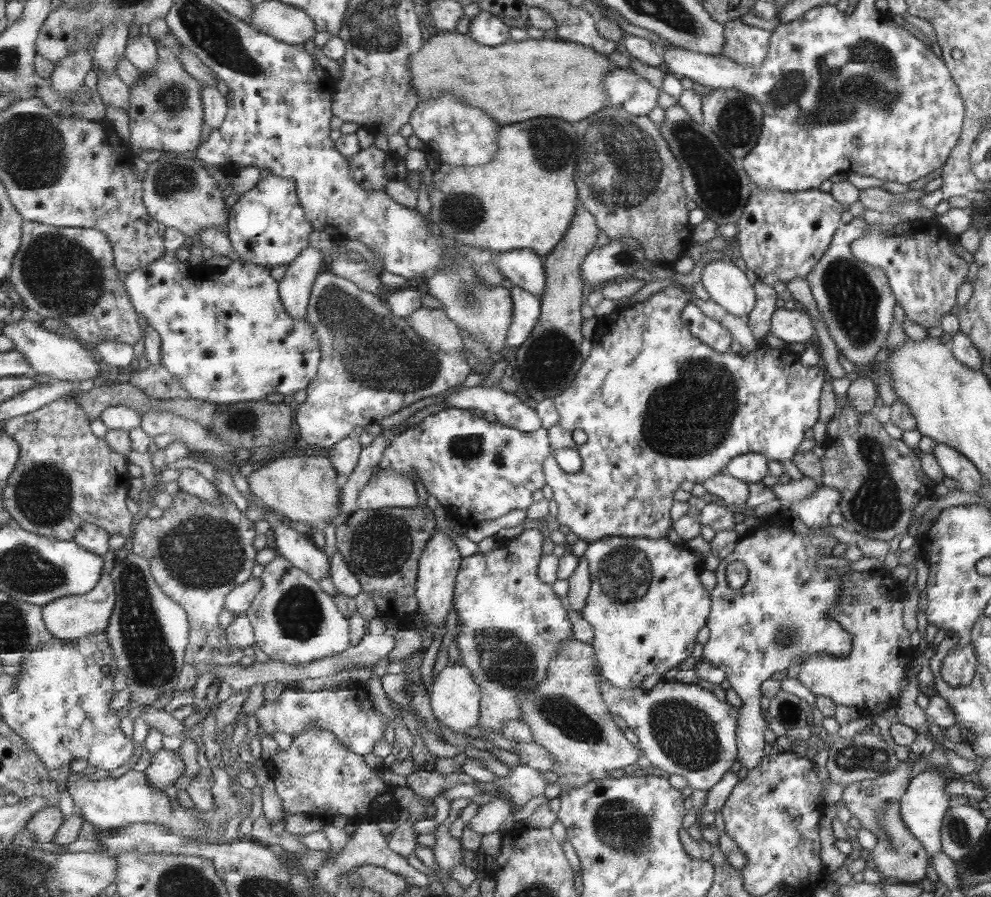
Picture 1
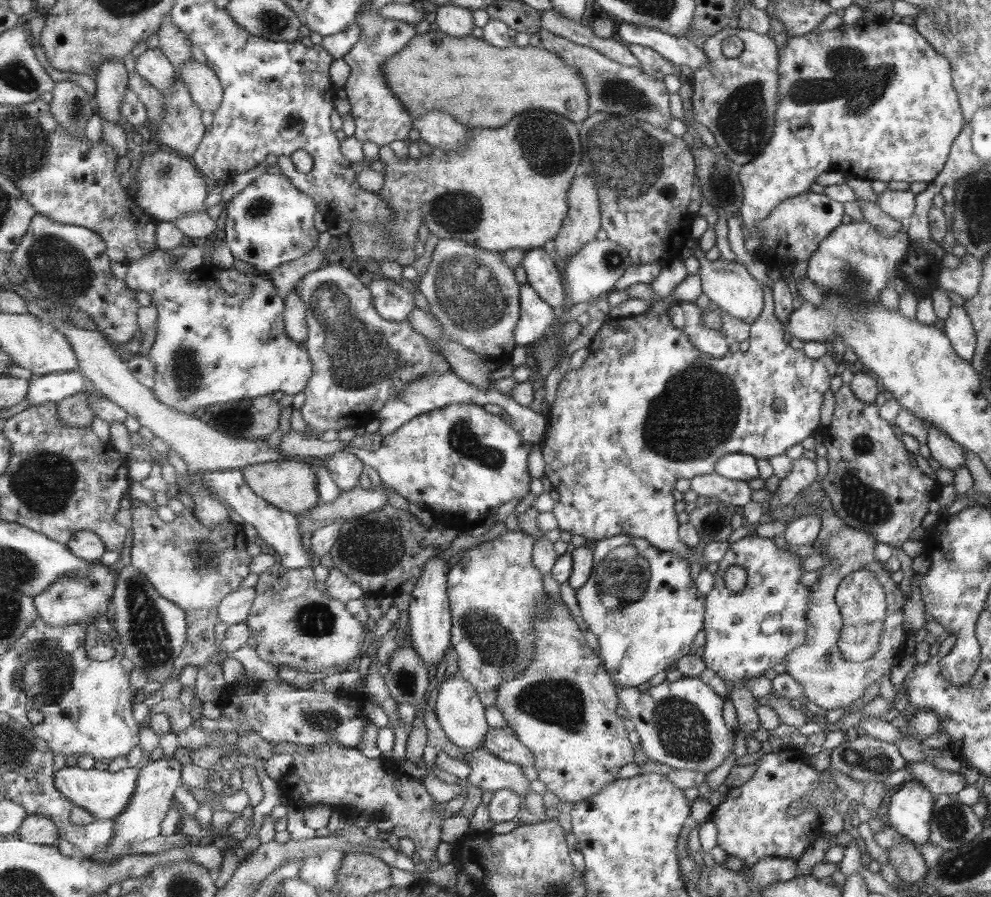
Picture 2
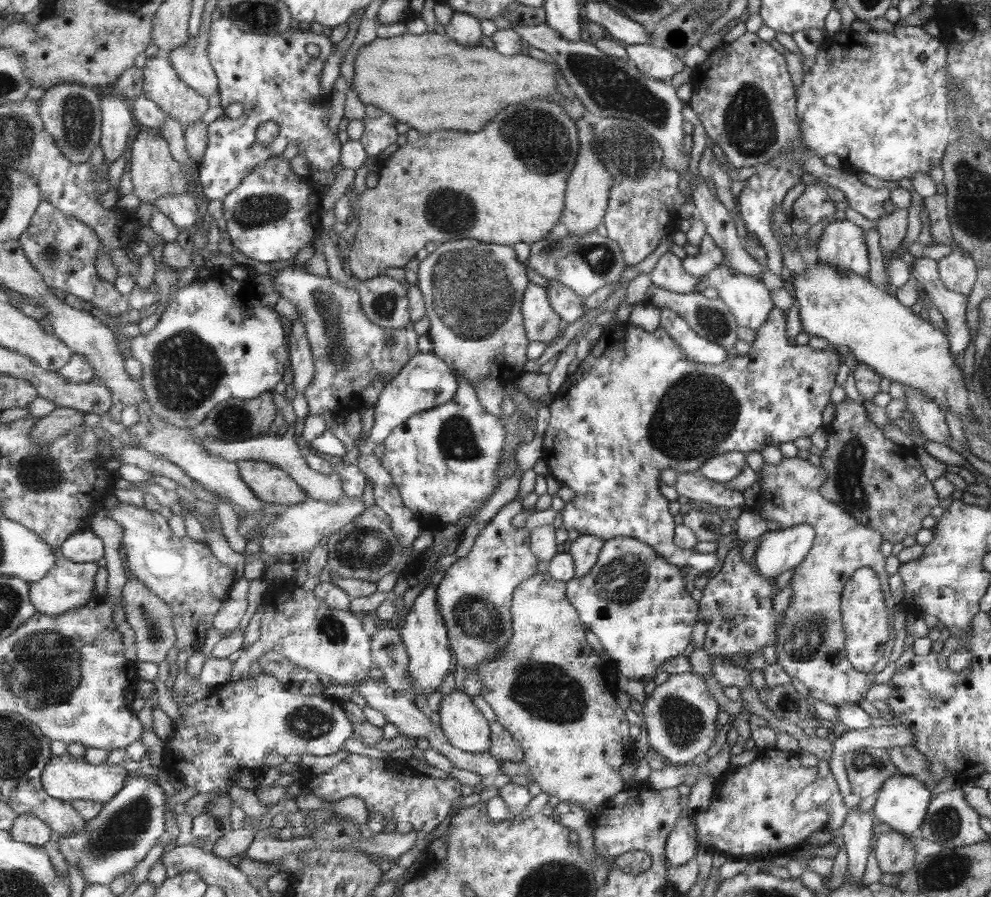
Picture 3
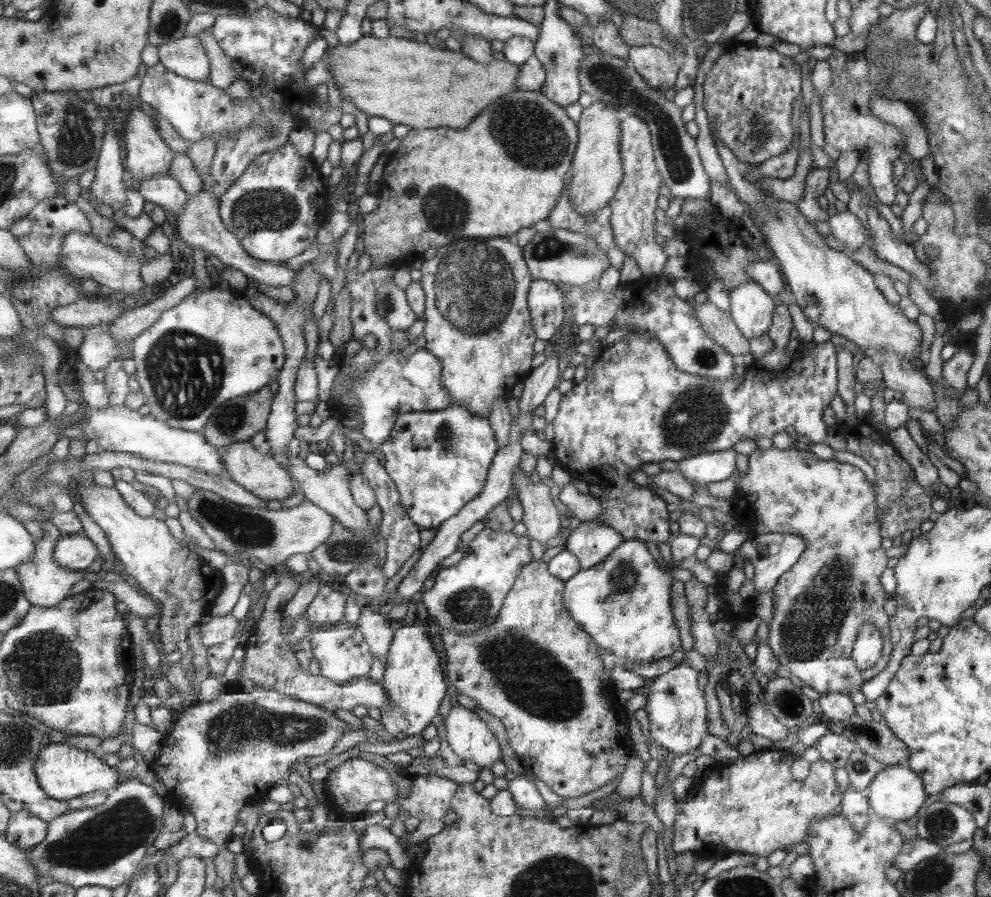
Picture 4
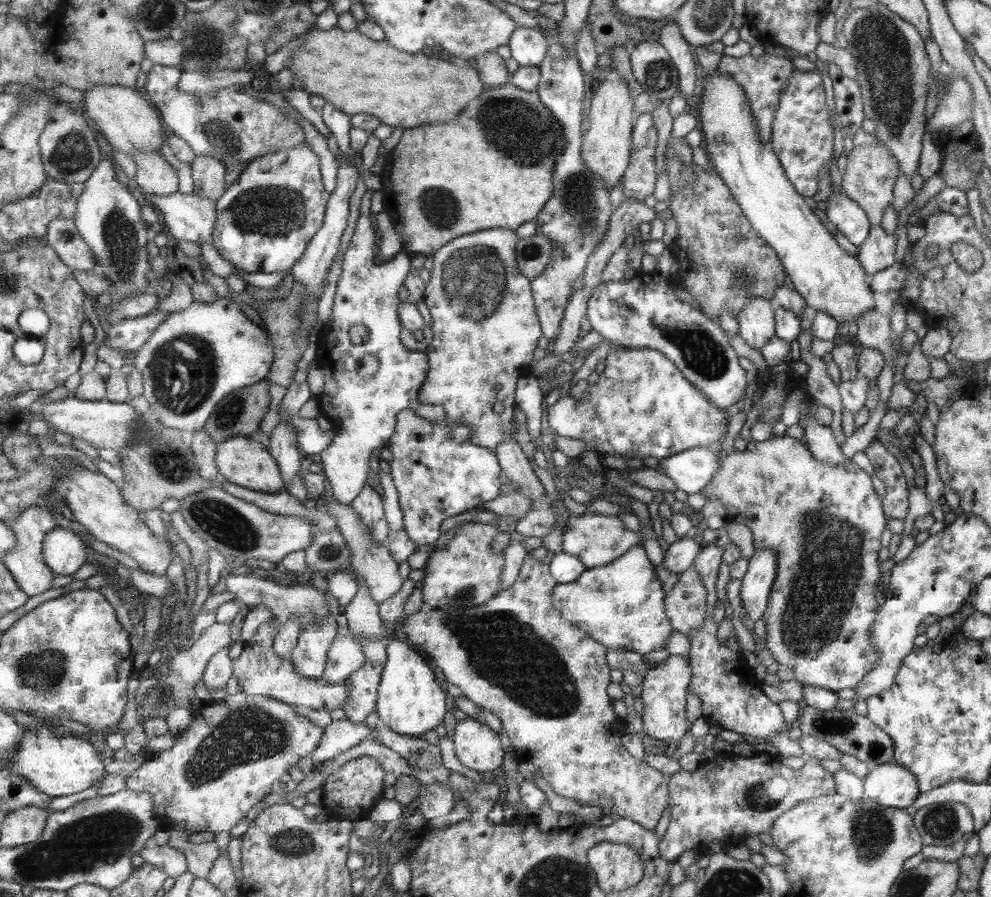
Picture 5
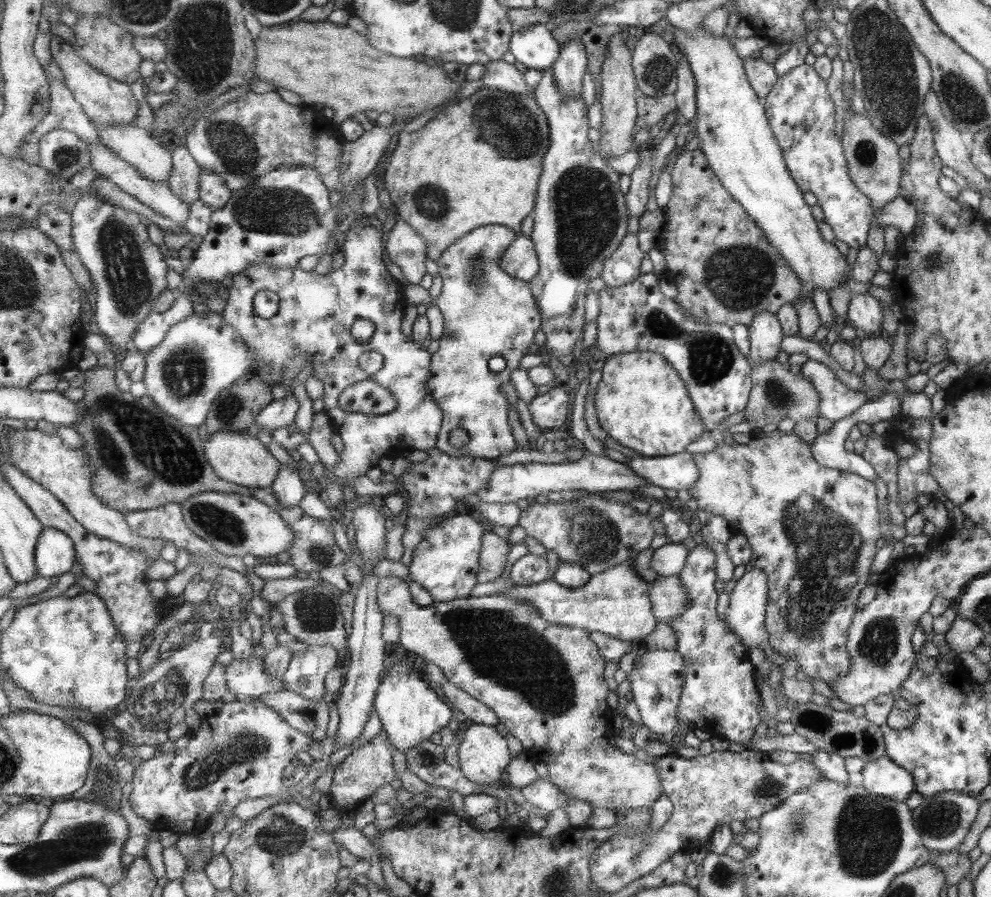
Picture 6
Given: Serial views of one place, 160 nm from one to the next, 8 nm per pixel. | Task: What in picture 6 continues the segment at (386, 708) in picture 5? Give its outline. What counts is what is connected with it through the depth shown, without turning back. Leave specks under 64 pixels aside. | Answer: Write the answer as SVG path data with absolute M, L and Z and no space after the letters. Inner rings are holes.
M400 654L400 657L384 677L374 708L379 714L382 728L389 733L390 744L407 753L408 750L431 740L445 726L449 726L453 712L439 689L424 677L421 670L416 670L419 666L407 665L405 654Z

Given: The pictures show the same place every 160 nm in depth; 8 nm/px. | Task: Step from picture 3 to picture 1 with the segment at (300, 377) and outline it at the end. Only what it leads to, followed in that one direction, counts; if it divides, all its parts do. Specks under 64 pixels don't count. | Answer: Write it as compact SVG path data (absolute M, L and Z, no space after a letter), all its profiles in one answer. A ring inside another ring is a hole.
M310 246L288 265L287 274L280 283L280 296L295 320L306 318L315 281L324 271L323 267L323 253Z

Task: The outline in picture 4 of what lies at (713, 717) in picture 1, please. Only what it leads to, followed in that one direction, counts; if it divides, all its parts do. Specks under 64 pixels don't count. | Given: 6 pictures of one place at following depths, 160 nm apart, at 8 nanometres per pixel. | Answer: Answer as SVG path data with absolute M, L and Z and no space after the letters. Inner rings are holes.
M685 662L673 665L667 672L653 678L646 691L646 702L643 706L649 724L650 738L665 748L673 756L694 751L705 733L705 704L697 690L697 672Z

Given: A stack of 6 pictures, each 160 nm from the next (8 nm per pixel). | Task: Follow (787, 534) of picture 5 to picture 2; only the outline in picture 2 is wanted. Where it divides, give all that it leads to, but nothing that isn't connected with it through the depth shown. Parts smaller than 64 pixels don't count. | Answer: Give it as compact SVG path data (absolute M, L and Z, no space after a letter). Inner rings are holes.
M795 502L795 515L817 515L821 521L815 543L811 546L818 554L829 559L829 562L819 568L819 578L809 587L808 608L805 610L805 619L808 622L808 630L805 631L805 642L800 647L795 647L783 658L785 672L801 687L802 693L809 702L820 706L825 711L833 708L845 708L865 694L865 689L873 682L890 671L892 666L904 656L900 642L905 639L907 632L902 628L903 596L897 588L897 584L891 582L889 572L883 570L881 562L875 560L875 538L868 533L849 528L845 522L837 517L834 510L817 508L817 506ZM857 570L871 572L875 579L884 587L886 602L886 617L883 621L883 633L879 637L878 650L869 661L854 663L846 661L839 649L840 632L843 630L844 621L840 615L839 606L835 601L836 588L841 579Z

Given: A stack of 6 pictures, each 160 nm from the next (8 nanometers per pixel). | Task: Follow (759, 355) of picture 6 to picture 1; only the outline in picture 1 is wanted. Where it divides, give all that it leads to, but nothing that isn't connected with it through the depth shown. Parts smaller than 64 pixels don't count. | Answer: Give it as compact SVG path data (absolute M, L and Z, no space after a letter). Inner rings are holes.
M724 258L713 259L703 265L700 282L715 304L729 314L746 318L756 306L756 294L739 265Z

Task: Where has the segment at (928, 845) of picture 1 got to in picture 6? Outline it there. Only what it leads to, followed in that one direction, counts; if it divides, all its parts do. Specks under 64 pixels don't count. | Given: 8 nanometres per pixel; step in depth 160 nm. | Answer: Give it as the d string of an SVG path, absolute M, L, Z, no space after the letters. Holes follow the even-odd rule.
M889 757L864 763L860 773L863 788L894 801L904 801L915 788L912 774Z

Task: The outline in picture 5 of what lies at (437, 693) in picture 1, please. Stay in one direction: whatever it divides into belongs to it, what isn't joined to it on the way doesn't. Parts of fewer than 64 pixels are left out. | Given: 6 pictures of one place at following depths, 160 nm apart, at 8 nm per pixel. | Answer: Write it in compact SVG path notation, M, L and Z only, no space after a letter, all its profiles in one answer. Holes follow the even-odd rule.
M458 715L452 737L454 756L467 768L489 776L491 770L499 768L503 760L503 750L497 735L489 725L481 724L481 721L469 716Z

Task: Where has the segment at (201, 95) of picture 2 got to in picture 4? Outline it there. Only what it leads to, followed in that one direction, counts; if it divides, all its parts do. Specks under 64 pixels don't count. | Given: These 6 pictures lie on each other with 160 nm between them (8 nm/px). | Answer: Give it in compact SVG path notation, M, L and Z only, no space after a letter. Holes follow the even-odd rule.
M199 36L185 37L158 48L160 63L177 76L208 82L211 64Z

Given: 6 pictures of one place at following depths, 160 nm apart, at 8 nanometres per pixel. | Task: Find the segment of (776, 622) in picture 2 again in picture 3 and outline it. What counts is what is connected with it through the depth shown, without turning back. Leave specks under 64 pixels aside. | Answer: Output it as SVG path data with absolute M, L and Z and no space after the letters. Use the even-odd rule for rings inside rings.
M731 548L727 552L725 559L721 564L721 570L713 578L707 581L702 588L702 596L698 603L700 604L701 618L703 624L706 625L706 632L702 649L712 657L722 656L731 661L733 654L737 652L746 652L747 657L756 650L769 645L774 645L777 640L777 628L781 626L781 622L776 623L774 616L777 612L773 612L771 608L771 598L775 595L773 591L774 579L762 576L757 566L755 566L755 558L746 563L741 557L741 548Z

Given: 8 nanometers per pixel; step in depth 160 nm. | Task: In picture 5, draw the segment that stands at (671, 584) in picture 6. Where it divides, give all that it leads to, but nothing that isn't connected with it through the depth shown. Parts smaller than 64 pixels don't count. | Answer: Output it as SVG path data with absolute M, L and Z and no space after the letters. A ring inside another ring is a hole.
M691 565L677 577L671 590L665 593L664 608L673 630L687 636L703 626L706 613L706 592L695 567Z

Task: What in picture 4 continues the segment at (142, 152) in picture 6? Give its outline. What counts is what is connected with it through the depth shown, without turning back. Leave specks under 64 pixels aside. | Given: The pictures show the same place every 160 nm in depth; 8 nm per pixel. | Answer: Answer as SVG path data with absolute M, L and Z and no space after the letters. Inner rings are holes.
M170 172L144 180L137 187L146 202L165 207L174 216L186 207L190 199L180 180L173 178Z

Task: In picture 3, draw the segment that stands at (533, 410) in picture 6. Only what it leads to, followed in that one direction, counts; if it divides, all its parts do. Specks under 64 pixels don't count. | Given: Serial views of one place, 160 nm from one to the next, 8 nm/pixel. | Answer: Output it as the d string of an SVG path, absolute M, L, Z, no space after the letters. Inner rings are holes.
M776 306L769 311L768 320L764 322L763 326L754 331L756 334L754 341L750 344L745 355L737 355L735 359L726 360L724 363L713 366L686 360L679 345L663 328L648 332L635 324L623 321L619 322L613 330L603 329L590 356L582 362L579 370L567 375L567 380L563 381L563 386L559 388L559 392L555 394L555 398L552 398L548 405L550 417L542 439L541 459L548 466L551 476L557 481L559 487L567 487L573 492L573 498L563 504L563 509L560 510L561 526L565 530L575 529L579 535L589 534L589 536L595 536L603 542L617 537L632 537L634 540L643 541L644 544L651 546L669 564L675 565L677 568L685 567L692 573L704 574L705 571L711 571L719 564L715 551L703 556L693 549L683 549L673 544L673 526L675 524L673 524L671 514L668 512L668 501L658 490L659 470L671 468L677 472L695 471L703 463L714 456L719 456L719 454L731 451L749 452L751 450L760 452L762 448L769 445L779 447L781 442L791 442L795 438L809 438L821 426L821 410L829 402L829 390L835 386L835 372L839 368L839 358L831 350L814 349L807 344L789 346L787 336L785 336L785 316L781 310L777 310Z

